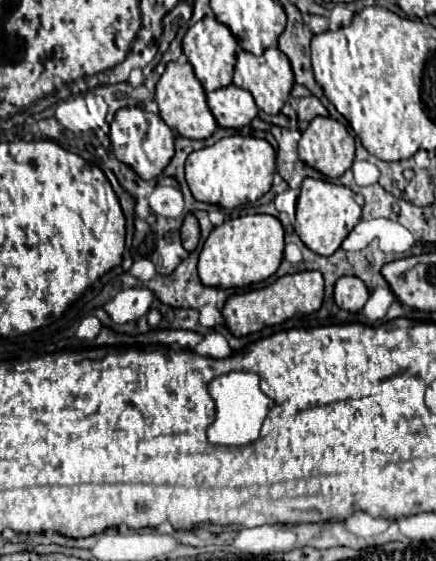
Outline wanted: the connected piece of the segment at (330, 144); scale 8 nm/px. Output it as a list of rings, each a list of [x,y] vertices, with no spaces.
[[[315,117],[299,141],[299,159],[329,179],[341,177],[353,163],[355,141],[339,121]]]

